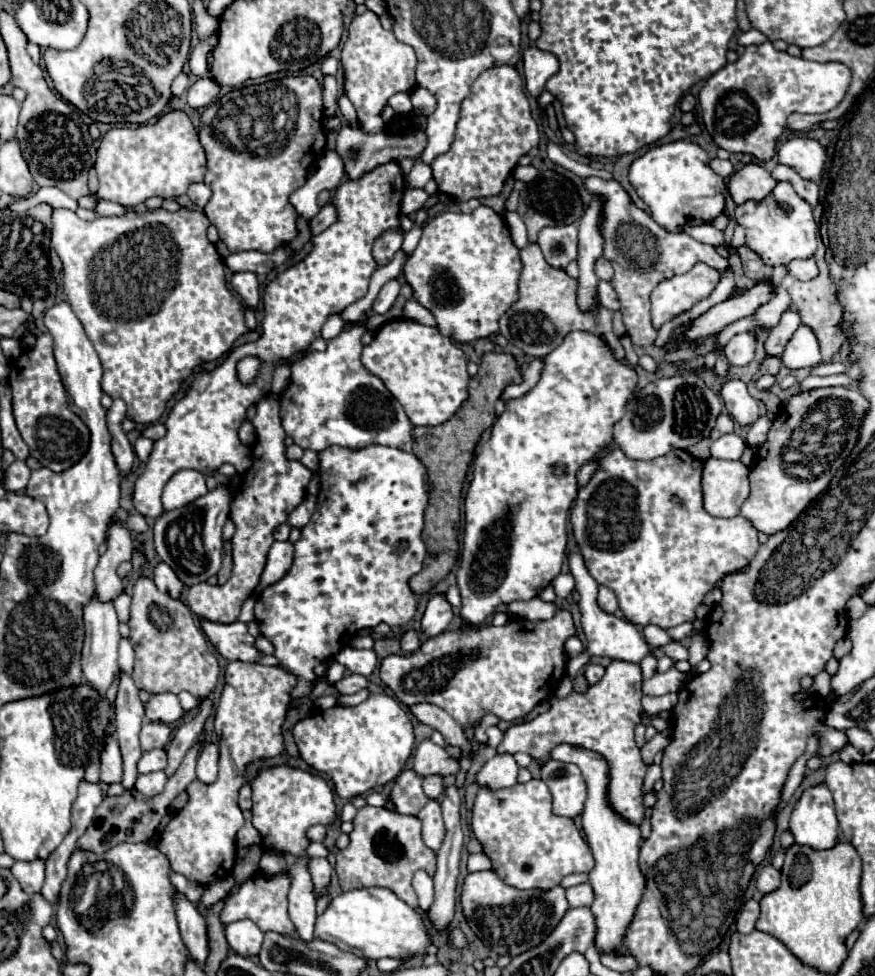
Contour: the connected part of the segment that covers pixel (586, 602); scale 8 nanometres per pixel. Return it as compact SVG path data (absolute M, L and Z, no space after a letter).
M571 552L567 556L569 560L569 570L575 578L575 590L579 592L579 612L581 612L581 626L583 632L587 636L587 652L583 652L579 656L567 661L567 668L571 676L575 676L583 666L589 664L591 656L609 656L613 660L625 660L625 662L641 662L643 656L649 654L649 646L645 642L645 638L639 634L637 626L631 624L629 620L621 620L609 612L603 612L597 604L597 592L599 592L599 584L593 580L593 576L589 574L585 560L581 556L581 552Z

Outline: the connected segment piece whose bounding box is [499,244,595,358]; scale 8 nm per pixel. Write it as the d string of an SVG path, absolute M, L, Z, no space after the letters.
M527 244L521 250L521 260L523 272L519 280L519 302L515 302L499 320L501 336L525 354L543 358L543 354L549 354L559 346L559 342L563 342L567 332L591 330L595 326L595 318L593 314L583 314L577 308L577 280L569 278L563 270L551 270L537 244Z

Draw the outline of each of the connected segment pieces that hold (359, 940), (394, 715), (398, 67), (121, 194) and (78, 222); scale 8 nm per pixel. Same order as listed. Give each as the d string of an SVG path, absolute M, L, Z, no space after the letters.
M359 888L335 896L323 914L317 916L315 936L363 958L411 958L417 954L435 954L427 924L419 910L409 908L389 888Z
M369 694L359 706L333 706L305 718L295 724L293 736L303 760L313 770L327 774L335 784L335 792L347 800L395 780L415 746L409 716L387 694Z
M371 10L353 18L349 26L347 42L341 50L341 70L345 76L343 94L351 100L359 116L359 128L367 134L383 132L381 112L387 100L399 92L413 92L415 88L415 66L417 56L411 46L399 42L393 32L385 30L379 16Z
M167 112L153 124L129 126L129 128L111 128L99 142L95 170L99 176L99 190L94 195L81 197L80 207L94 210L97 200L109 200L123 206L137 206L151 196L159 198L177 198L187 192L187 186L193 182L201 182L205 174L205 154L199 146L197 130L193 128L189 116L185 112Z
M165 208L159 210L151 210L151 212L135 212L135 210L127 210L127 214L123 216L99 216L91 222L85 222L81 218L77 218L75 212L71 210L53 210L53 238L51 238L51 246L57 250L61 262L63 262L63 292L67 296L67 302L71 304L75 316L81 320L89 340L93 342L101 364L103 364L103 380L101 380L101 388L111 396L111 398L121 398L127 404L127 416L145 426L145 424L153 424L157 422L165 408L167 402L181 390L181 384L195 372L197 366L201 366L201 362L213 362L219 360L223 354L227 354L233 346L233 342L243 336L247 332L245 326L245 304L239 302L227 288L227 278L225 278L225 266L223 266L223 258L217 252L217 248L207 240L207 228L211 226L209 218L193 208L179 208L177 212L167 212Z

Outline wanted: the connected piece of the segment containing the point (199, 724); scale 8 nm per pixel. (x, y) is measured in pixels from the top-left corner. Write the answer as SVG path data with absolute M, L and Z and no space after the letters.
M205 698L205 700L201 700L201 706L199 706L197 716L195 716L189 724L179 726L179 730L175 732L175 736L173 736L173 740L171 740L169 748L167 748L167 754L169 754L169 766L165 768L165 774L167 774L167 776L173 776L173 774L175 774L175 770L179 768L185 752L191 748L193 740L195 740L195 738L199 736L199 732L203 730L205 720L209 718L211 710L213 710L213 702L211 702L209 698Z

